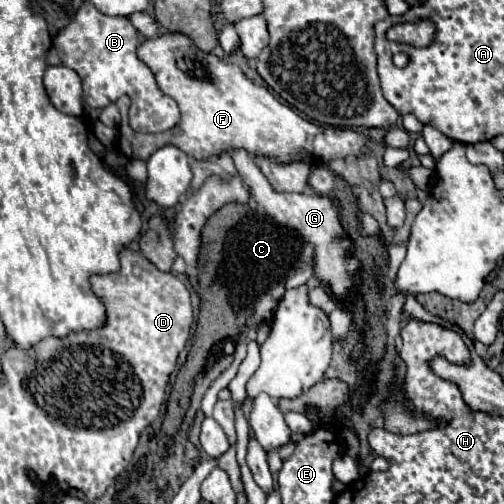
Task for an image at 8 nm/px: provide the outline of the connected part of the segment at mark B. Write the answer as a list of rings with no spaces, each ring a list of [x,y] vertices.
[[[82,2],[76,12],[76,22],[80,28],[62,28],[52,44],[62,64],[76,70],[82,78],[84,102],[90,108],[106,108],[126,94],[131,100],[128,118],[134,131],[164,132],[176,126],[180,120],[178,104],[156,86],[152,70],[136,56],[140,34],[132,22],[122,16],[106,16],[90,2]]]

